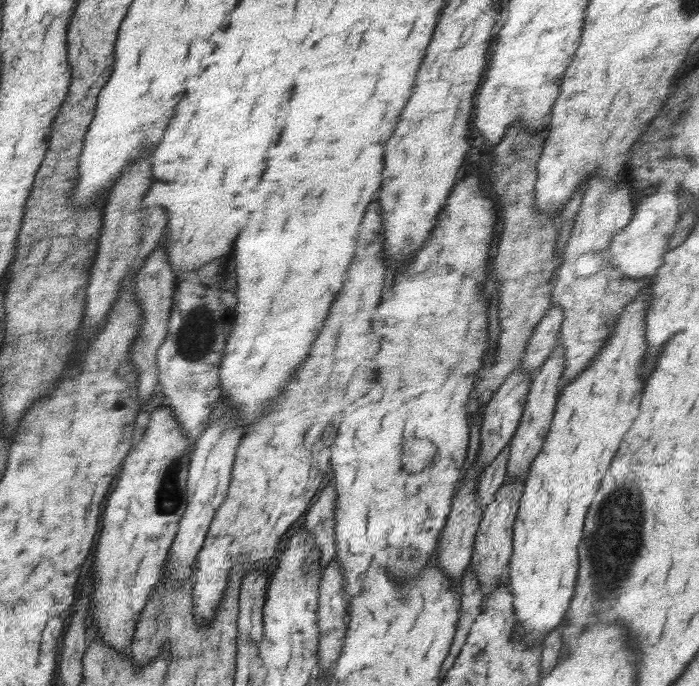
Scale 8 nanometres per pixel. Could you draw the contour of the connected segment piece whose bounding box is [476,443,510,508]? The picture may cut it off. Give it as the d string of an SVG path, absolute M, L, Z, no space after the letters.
M510 443L506 448L494 458L486 468L483 468L482 476L479 477L479 486L476 493L479 494L479 505L488 506L500 490L500 486L505 484L507 479L508 453L510 453Z

